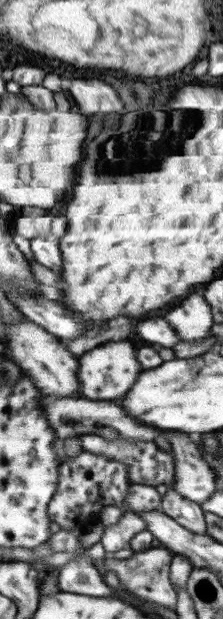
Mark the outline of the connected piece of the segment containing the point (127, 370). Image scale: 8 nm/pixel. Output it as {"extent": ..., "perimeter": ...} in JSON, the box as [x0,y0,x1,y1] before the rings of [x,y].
{"extent":[81,341,143,399],"perimeter":[[[129,341],[107,343],[103,347],[97,347],[87,355],[83,355],[81,361],[83,361],[81,365],[83,395],[89,399],[123,399],[143,373],[143,365],[137,359],[137,349]]]}

